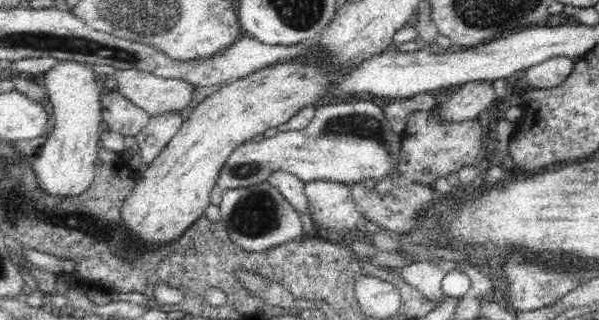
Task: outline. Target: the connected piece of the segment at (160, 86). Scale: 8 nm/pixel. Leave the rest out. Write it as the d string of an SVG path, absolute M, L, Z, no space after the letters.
M116 70L111 76L111 87L151 116L160 115L166 111L181 112L192 99L192 93L196 88L181 79L164 79L140 70Z

